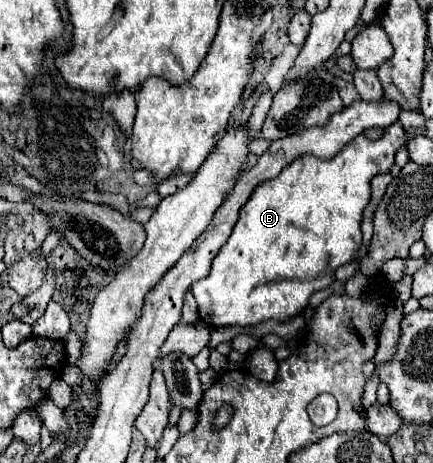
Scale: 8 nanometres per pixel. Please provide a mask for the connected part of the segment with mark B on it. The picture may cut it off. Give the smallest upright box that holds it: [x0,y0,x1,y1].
[191,122,405,328]

